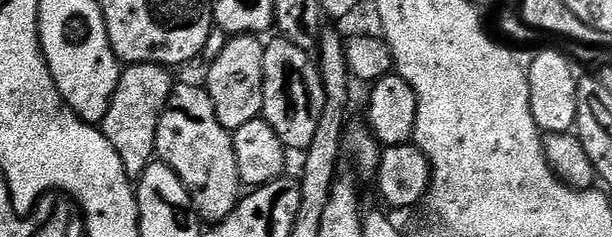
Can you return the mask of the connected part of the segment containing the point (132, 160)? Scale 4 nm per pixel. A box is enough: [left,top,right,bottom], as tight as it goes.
[102,65,174,179]

